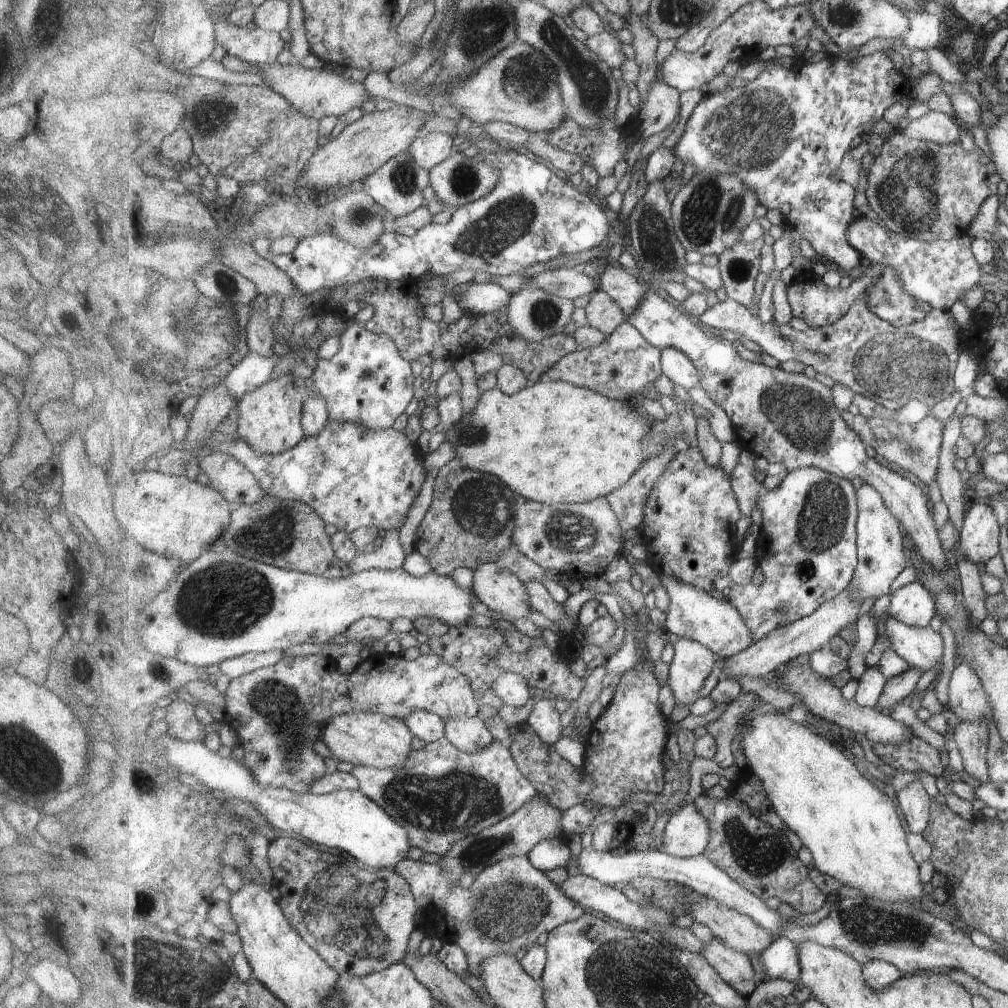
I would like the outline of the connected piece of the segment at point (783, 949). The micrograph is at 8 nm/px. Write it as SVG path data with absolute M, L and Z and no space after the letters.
M779 937L761 955L762 968L768 975L768 981L800 981L802 969L795 942Z

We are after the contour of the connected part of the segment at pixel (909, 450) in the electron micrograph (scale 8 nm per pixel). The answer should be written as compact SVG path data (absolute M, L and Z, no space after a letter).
M851 412L842 413L848 426L860 435L865 445L872 447L887 462L895 463L901 469L915 475L925 486L931 486L938 479L940 457L944 444L944 431L947 422L928 414L917 424L901 424L896 419L885 417L868 418L862 415L853 416Z

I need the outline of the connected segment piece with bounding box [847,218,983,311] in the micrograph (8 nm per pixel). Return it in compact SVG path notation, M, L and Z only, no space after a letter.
M855 218L848 229L849 243L862 255L869 266L892 267L903 284L905 292L916 300L928 303L932 309L950 311L971 288L983 282L981 264L972 250L972 238L967 235L949 241L925 242L917 235L908 236L889 231L887 226L864 218Z

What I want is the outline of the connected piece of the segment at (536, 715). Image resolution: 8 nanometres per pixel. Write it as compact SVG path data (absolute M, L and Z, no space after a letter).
M550 698L539 700L527 718L529 728L533 730L547 745L555 745L562 737L563 724L561 714Z

